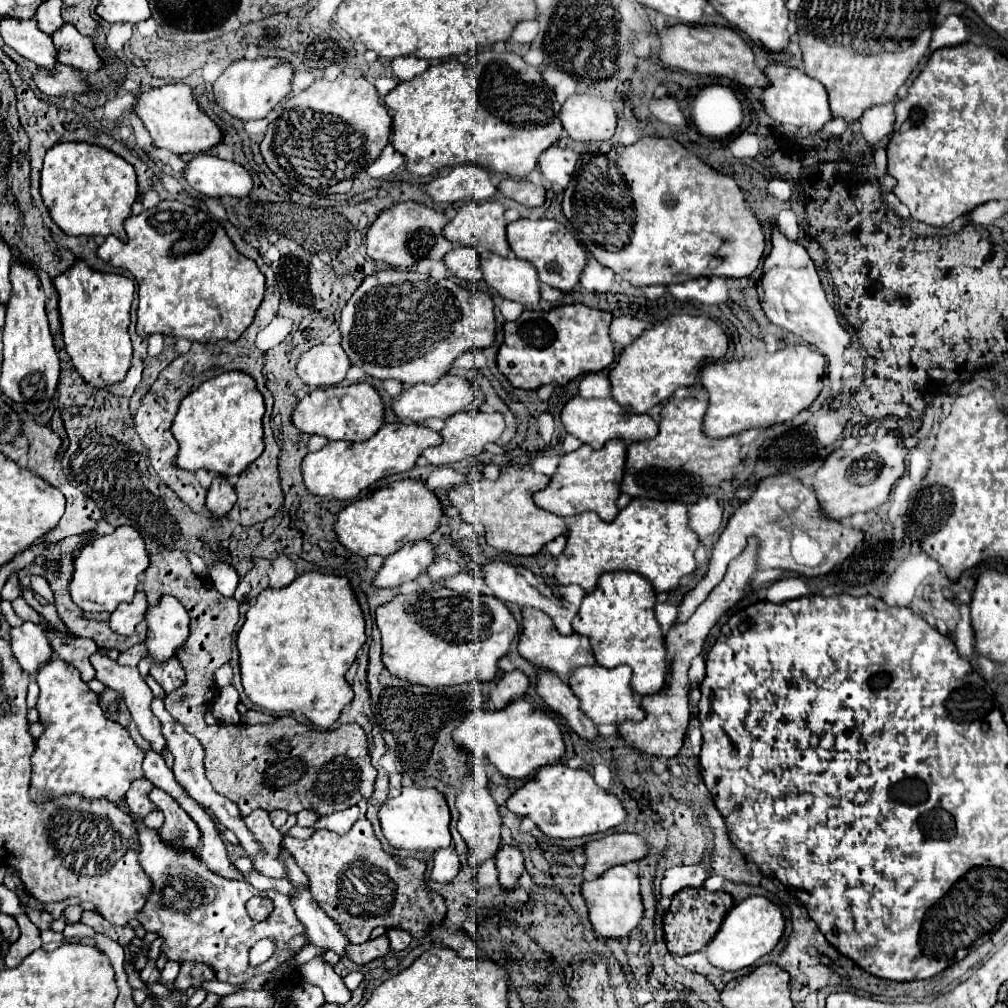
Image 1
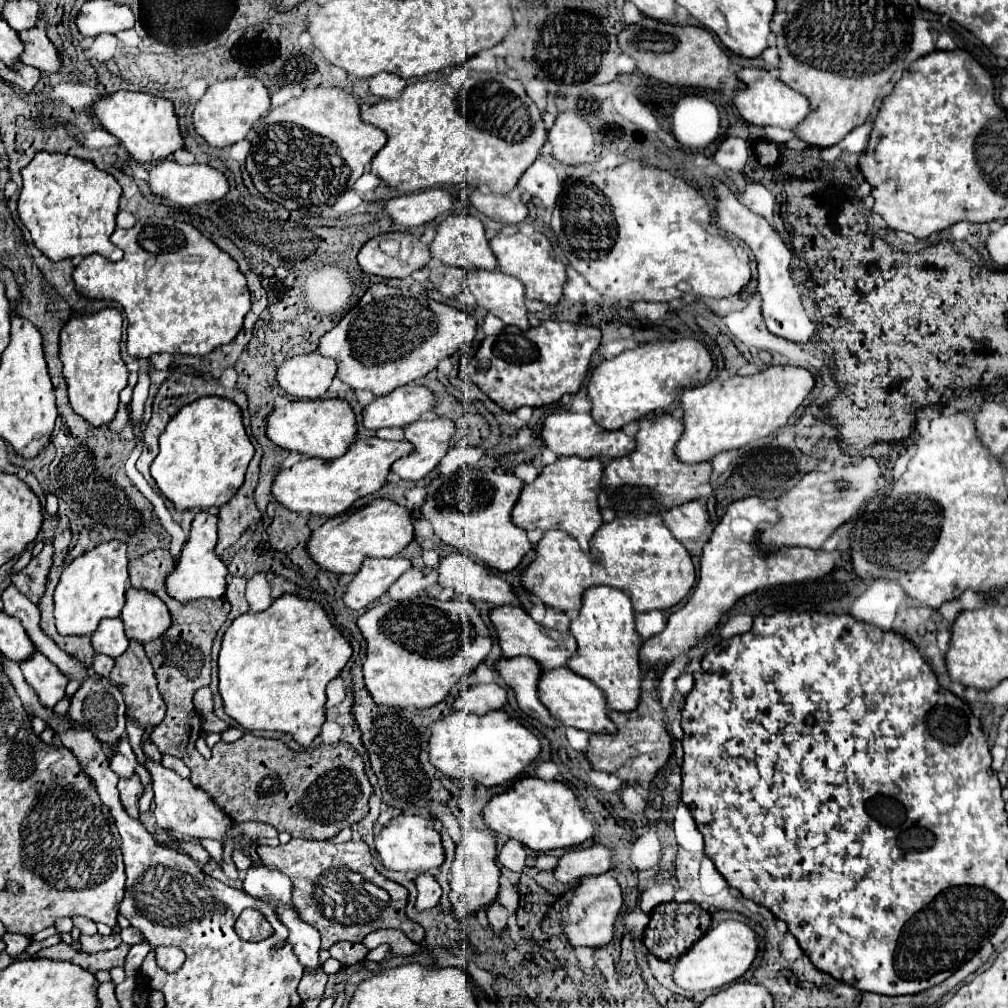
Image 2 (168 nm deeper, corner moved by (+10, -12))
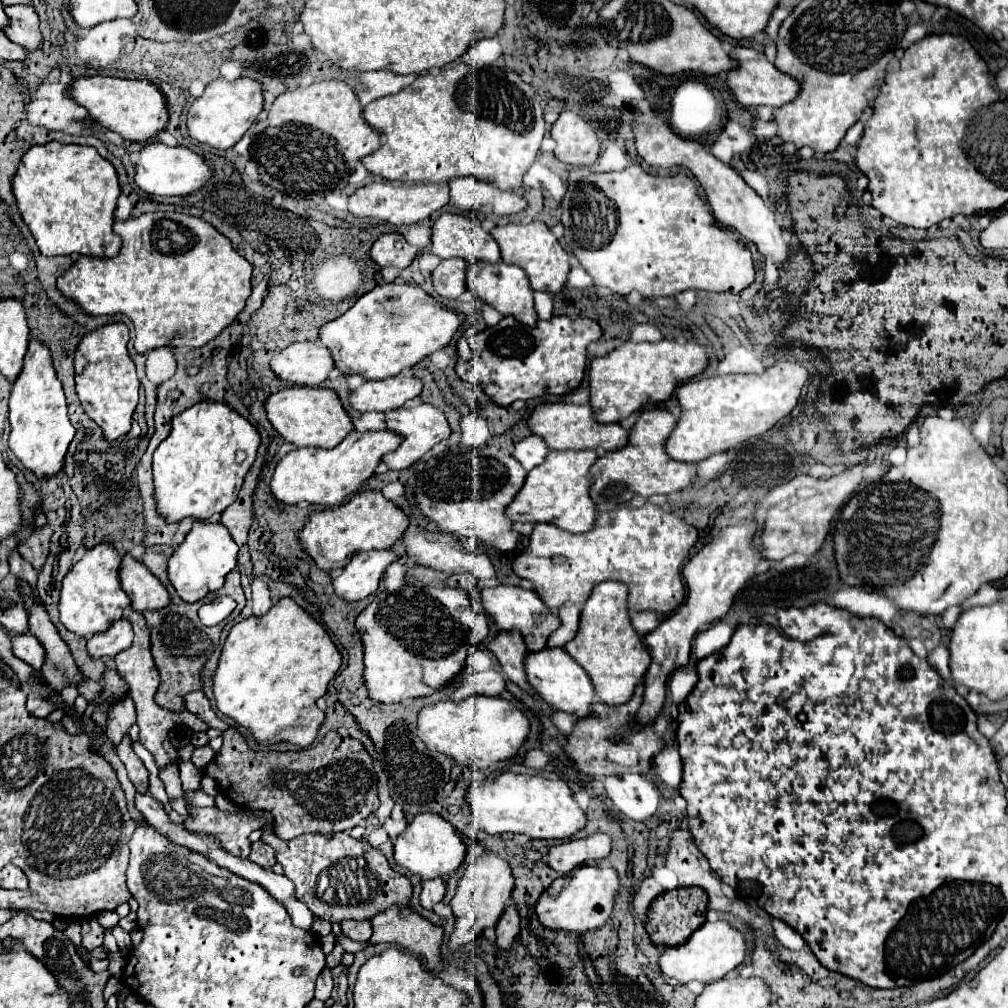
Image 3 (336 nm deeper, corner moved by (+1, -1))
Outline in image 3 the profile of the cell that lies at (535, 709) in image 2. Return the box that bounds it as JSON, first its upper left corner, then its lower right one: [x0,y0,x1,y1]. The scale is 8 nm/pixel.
[486,631,530,691]

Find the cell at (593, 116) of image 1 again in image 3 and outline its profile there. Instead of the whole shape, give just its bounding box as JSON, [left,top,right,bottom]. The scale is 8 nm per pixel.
[550,111,600,167]

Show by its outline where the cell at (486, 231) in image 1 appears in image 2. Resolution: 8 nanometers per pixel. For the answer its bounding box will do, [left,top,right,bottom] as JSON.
[431,214,497,270]

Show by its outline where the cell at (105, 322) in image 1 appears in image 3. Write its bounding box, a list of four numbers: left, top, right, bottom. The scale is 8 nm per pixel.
[76,323,138,441]

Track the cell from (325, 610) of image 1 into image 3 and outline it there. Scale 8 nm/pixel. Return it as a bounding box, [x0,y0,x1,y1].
[212,597,342,747]

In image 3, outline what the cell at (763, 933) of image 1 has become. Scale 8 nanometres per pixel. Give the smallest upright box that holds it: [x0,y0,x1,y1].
[658,921,746,985]

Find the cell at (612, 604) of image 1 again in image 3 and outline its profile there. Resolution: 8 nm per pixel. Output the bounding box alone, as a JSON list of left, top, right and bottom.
[564,581,650,705]

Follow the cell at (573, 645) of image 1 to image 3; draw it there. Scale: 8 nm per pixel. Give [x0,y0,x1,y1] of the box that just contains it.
[480,585,560,651]

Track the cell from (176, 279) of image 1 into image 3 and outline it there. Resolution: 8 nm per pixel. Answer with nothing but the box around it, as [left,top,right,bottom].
[58,211,252,353]

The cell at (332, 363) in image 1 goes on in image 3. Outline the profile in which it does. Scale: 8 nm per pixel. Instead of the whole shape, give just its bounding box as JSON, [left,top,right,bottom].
[270,343,334,387]

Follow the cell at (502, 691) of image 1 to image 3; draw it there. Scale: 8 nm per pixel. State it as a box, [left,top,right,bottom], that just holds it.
[450,669,504,701]

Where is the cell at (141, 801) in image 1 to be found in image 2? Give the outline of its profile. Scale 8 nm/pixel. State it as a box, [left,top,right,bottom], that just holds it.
[119,774,143,818]

